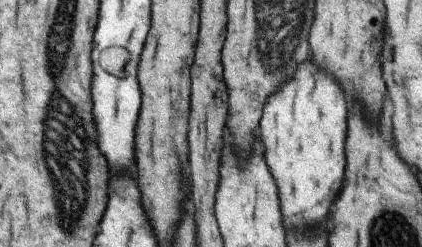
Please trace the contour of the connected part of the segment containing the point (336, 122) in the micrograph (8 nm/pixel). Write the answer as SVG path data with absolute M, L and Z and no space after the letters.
M309 59L303 67L299 63L295 73L265 99L257 129L265 147L267 167L277 183L285 227L309 227L319 223L337 197L345 167L345 115L345 95L335 77Z

